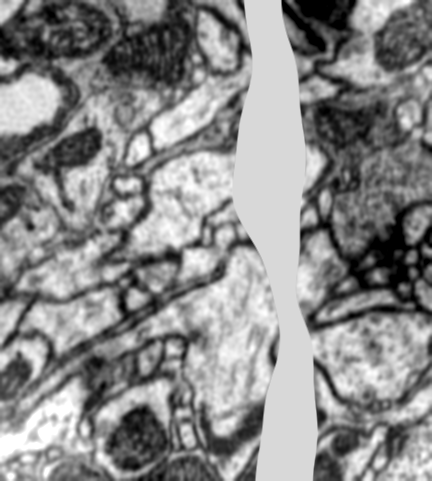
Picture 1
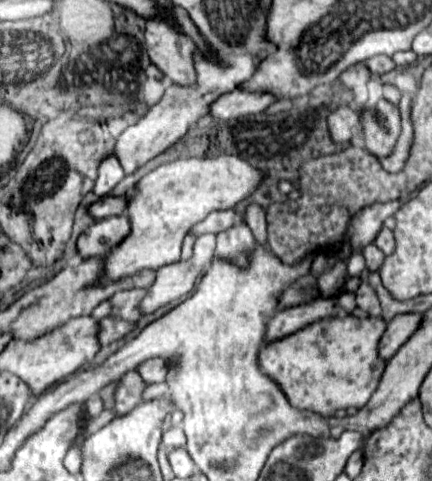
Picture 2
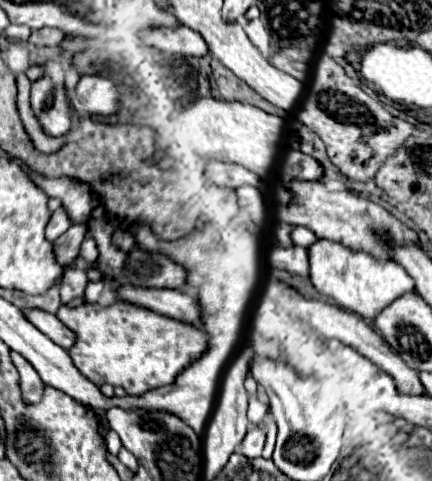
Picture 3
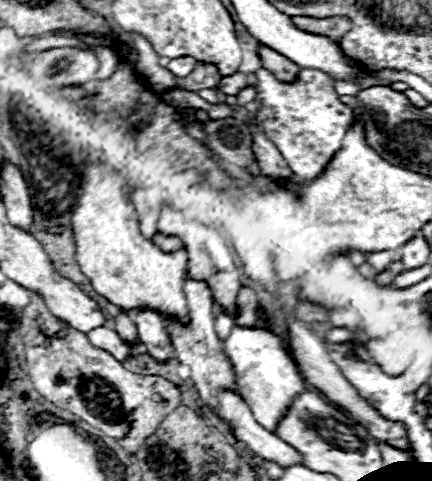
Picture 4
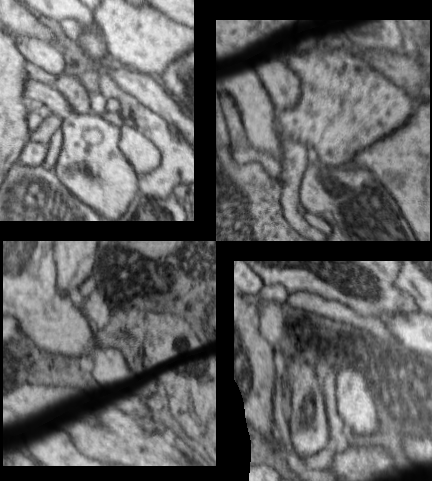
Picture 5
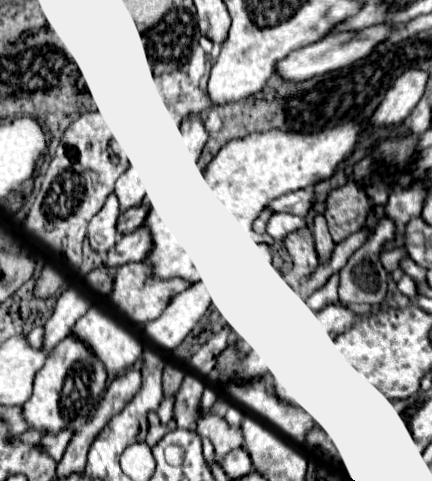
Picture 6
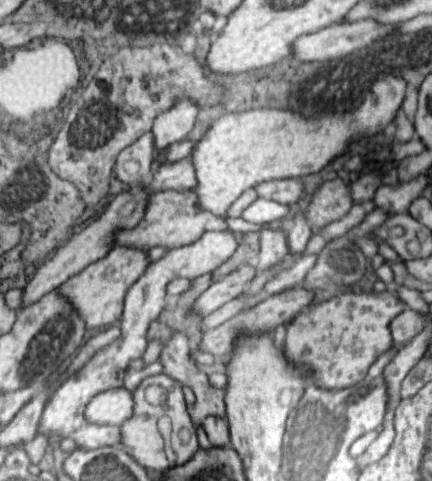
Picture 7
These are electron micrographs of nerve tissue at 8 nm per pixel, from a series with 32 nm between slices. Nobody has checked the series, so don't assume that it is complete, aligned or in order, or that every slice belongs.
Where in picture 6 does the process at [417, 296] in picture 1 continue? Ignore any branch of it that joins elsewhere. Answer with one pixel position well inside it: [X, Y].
[418, 274]

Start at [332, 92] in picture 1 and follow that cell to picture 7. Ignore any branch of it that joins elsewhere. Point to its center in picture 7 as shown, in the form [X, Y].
[341, 39]

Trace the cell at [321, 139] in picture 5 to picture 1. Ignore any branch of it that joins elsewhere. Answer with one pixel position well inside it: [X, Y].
[379, 355]

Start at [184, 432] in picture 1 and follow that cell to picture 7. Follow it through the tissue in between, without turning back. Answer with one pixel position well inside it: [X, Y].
[216, 429]

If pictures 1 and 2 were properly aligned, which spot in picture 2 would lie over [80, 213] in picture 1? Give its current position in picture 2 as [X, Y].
[49, 249]

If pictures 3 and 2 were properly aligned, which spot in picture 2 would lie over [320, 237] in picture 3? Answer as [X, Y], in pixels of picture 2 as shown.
[89, 311]

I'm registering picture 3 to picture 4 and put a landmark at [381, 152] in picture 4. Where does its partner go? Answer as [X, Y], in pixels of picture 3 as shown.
[184, 426]

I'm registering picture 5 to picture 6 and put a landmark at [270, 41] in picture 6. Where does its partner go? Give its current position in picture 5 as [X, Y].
[13, 292]

